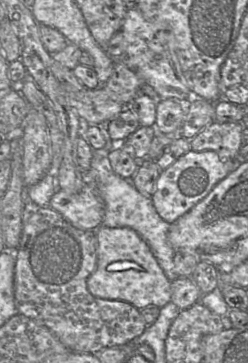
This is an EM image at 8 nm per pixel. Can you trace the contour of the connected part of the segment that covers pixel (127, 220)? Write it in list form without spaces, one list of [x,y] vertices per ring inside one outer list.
[[[94,151],[91,167],[86,175],[104,203],[102,224],[109,228],[128,227],[133,229],[147,243],[170,282],[177,279],[174,272],[174,256],[176,250],[169,244],[167,234],[170,224],[165,222],[157,213],[151,197],[142,195],[132,184],[132,179],[123,179],[116,175],[106,153]]]

